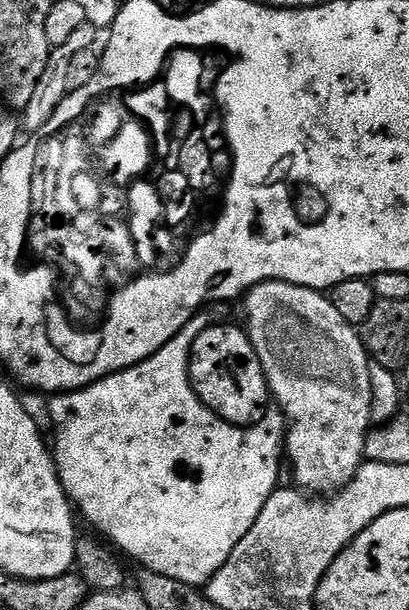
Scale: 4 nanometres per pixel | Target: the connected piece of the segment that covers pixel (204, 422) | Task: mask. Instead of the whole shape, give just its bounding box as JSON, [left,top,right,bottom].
[51,317,286,588]

